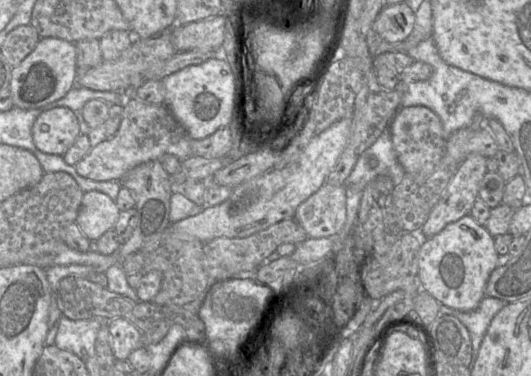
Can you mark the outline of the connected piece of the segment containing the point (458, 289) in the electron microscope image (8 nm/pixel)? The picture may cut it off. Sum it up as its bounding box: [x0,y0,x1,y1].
[419,214,499,312]

